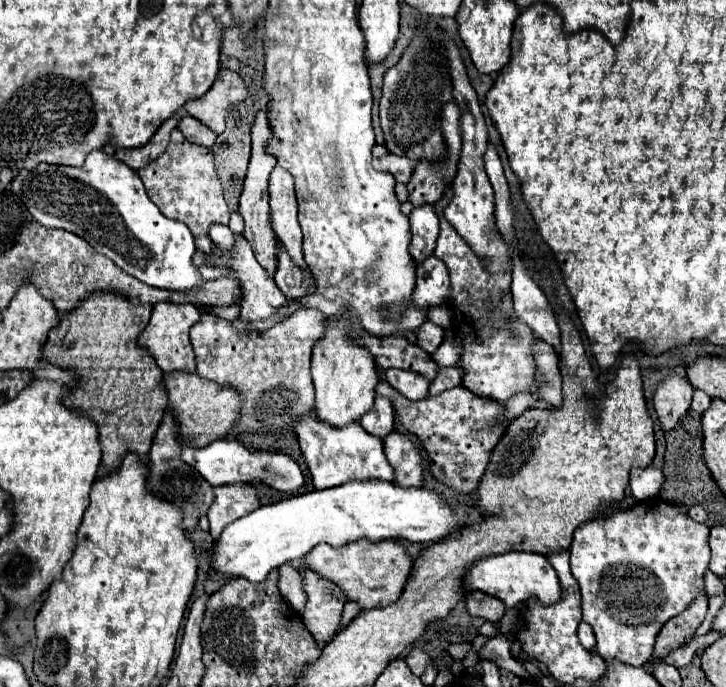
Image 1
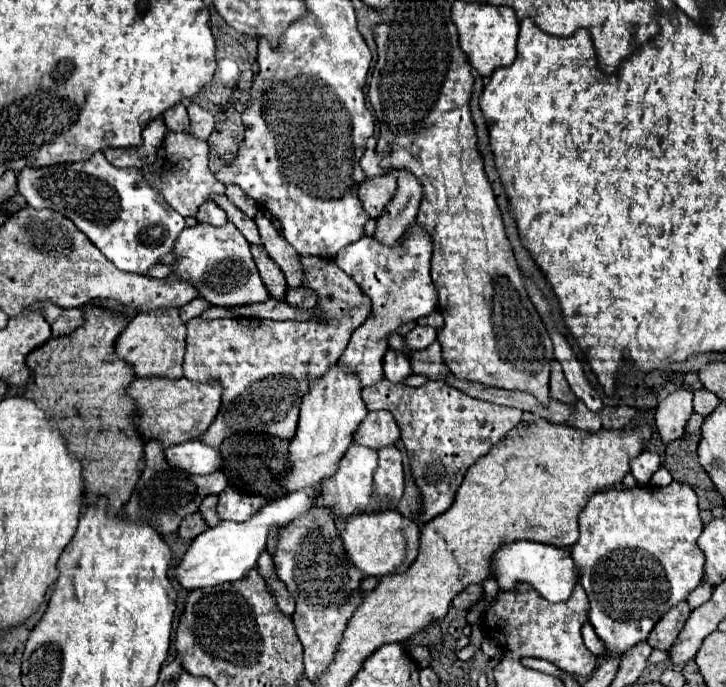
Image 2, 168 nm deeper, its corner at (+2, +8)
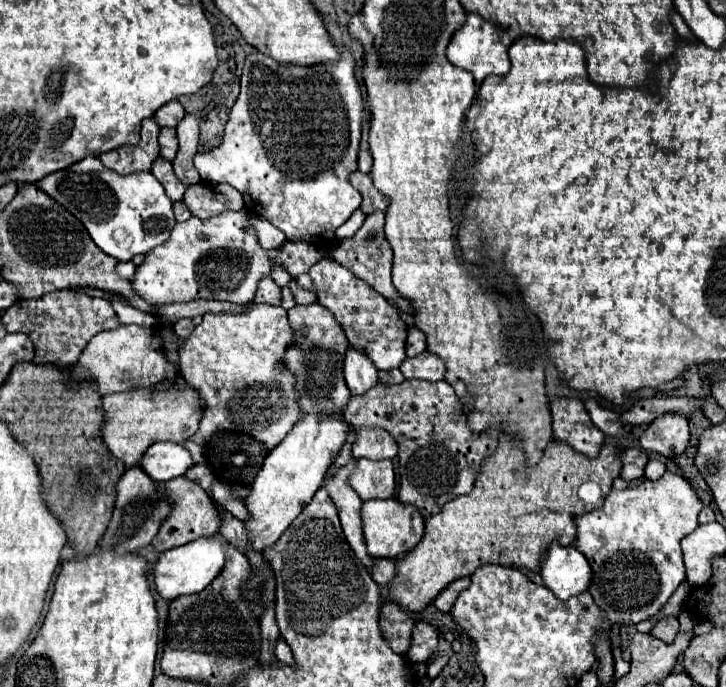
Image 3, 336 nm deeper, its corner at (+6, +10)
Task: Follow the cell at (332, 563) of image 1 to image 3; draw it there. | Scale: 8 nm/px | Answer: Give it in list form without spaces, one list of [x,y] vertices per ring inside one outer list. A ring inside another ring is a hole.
[[[396,498],[368,500],[362,504],[362,532],[366,550],[372,558],[396,560],[418,546],[424,536],[424,518],[414,506],[404,506]]]

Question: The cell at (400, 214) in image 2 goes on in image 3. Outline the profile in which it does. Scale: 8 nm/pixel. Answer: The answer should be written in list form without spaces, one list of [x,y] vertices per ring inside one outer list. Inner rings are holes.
[[[378,210],[376,214],[370,214],[364,220],[362,228],[352,238],[340,240],[334,246],[332,256],[334,256],[336,262],[340,262],[348,270],[352,270],[358,278],[362,278],[364,282],[368,282],[386,300],[392,300],[398,310],[402,310],[402,312],[408,312],[410,310],[410,314],[412,314],[412,302],[408,298],[402,298],[402,294],[398,294],[398,290],[392,284],[392,276],[390,276],[390,272],[392,272],[392,248],[386,242],[386,236],[384,236],[384,212]]]

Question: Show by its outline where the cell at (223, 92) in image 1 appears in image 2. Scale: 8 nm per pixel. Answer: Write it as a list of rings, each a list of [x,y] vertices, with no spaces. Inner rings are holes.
[[[188,104],[188,114],[190,114],[190,134],[200,138],[200,140],[208,140],[210,132],[214,130],[214,116],[210,116],[208,110],[196,106],[196,104]]]

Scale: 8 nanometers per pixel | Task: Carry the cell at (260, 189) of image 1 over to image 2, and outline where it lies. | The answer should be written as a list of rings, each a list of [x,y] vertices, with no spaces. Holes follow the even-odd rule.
[[[252,246],[252,256],[254,256],[254,262],[258,266],[260,278],[262,278],[264,286],[268,288],[268,294],[276,300],[284,300],[286,298],[286,280],[284,280],[282,270],[278,268],[278,264],[274,260],[270,260],[262,252],[260,246]]]

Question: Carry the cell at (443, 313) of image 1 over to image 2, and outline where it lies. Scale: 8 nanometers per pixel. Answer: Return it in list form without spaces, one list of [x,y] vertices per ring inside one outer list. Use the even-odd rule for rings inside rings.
[[[418,224],[408,228],[408,238],[402,246],[384,246],[374,238],[360,238],[356,244],[342,248],[336,256],[336,266],[344,270],[356,284],[362,288],[366,296],[372,300],[372,316],[354,330],[346,350],[340,356],[340,364],[348,368],[348,372],[356,372],[360,376],[360,386],[372,386],[384,378],[382,358],[388,350],[388,336],[396,332],[402,324],[410,320],[418,320],[436,310],[438,296],[436,288],[430,280],[430,256],[432,256],[432,240],[428,232]]]

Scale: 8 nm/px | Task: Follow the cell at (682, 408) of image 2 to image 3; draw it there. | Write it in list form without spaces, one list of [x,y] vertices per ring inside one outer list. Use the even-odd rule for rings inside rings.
[[[678,412],[660,414],[640,436],[640,444],[644,450],[652,450],[668,458],[682,454],[688,446],[688,418]]]

